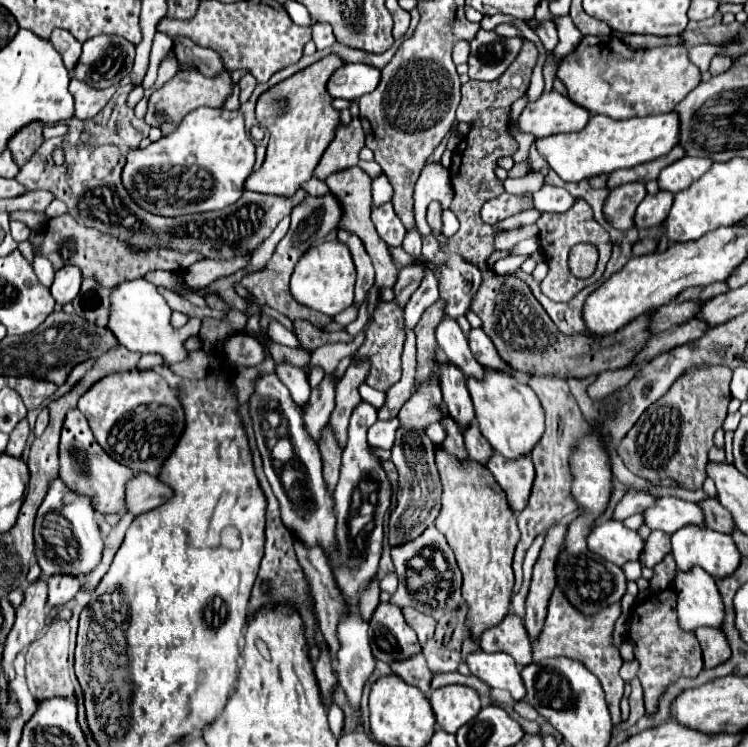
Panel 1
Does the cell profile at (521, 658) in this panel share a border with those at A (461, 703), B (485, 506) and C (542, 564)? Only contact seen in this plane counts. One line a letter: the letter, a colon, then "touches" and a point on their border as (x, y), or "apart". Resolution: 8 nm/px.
A: apart
B: touches (493, 625)
C: touches (526, 630)

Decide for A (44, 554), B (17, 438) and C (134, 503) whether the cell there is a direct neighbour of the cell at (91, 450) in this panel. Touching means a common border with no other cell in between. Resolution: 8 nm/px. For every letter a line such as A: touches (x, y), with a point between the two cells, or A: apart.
A: touches (77, 491)
B: apart
C: touches (125, 491)

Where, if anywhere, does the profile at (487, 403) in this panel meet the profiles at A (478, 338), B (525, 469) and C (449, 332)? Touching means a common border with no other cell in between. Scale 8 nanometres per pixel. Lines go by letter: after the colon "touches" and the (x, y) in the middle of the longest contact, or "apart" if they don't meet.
A: touches (498, 370)
B: touches (510, 458)
C: touches (475, 377)

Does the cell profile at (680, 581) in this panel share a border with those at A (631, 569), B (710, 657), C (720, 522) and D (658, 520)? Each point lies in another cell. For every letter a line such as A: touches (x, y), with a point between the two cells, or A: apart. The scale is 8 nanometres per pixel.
A: apart
B: touches (708, 626)
C: apart
D: apart

